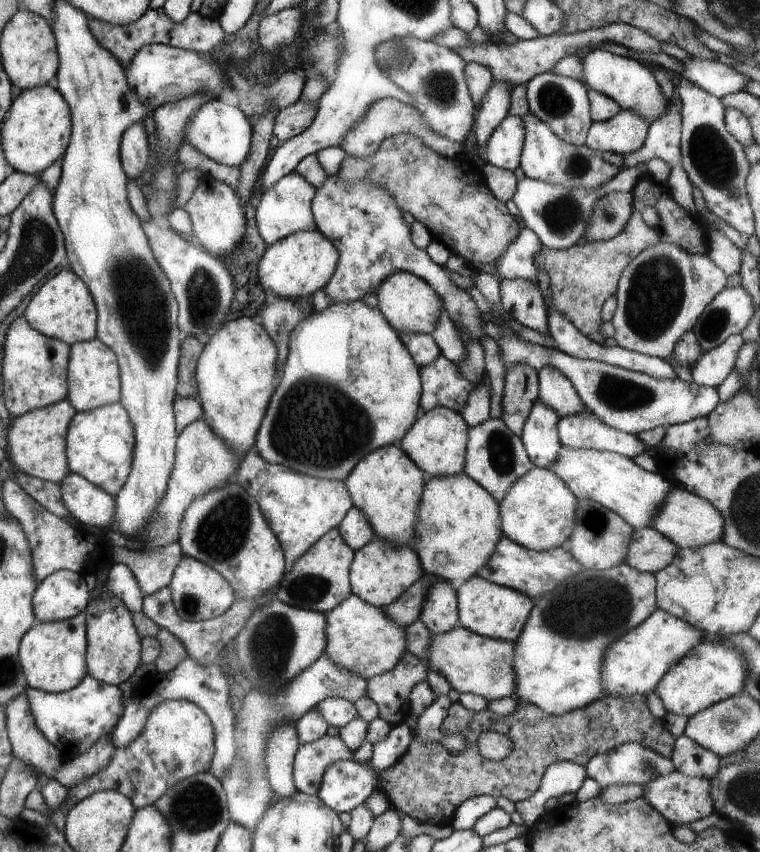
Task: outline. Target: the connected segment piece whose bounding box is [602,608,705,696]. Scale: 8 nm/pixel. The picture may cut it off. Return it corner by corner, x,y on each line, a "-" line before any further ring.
656,608
642,624
638,624
620,636
614,644
608,644
602,664
602,686
606,695
628,696
648,694
656,690
668,668
682,660
694,646
704,641
704,631
692,624

